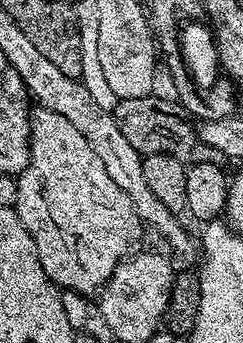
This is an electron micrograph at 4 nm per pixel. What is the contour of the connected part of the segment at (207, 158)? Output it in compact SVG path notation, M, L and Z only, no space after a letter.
M151 93L144 97L119 99L113 104L114 120L118 123L120 133L124 133L125 139L128 140L128 145L132 145L132 149L136 149L143 157L167 155L176 157L187 165L191 163L221 164L224 156L216 149L212 149L212 145L204 145L204 141L200 141L197 126L183 114L179 104L174 101L169 103L166 99L157 99L156 96L157 94Z

